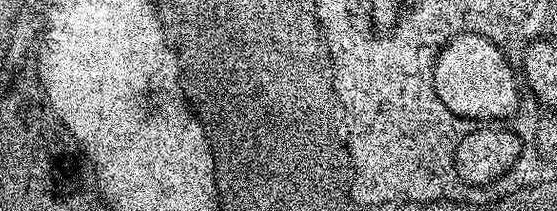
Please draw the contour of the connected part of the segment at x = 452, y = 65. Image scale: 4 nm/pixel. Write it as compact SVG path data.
M457 34L442 47L434 66L434 87L447 111L458 118L475 118L478 124L489 123L489 118L517 115L517 83L501 48L485 34Z

